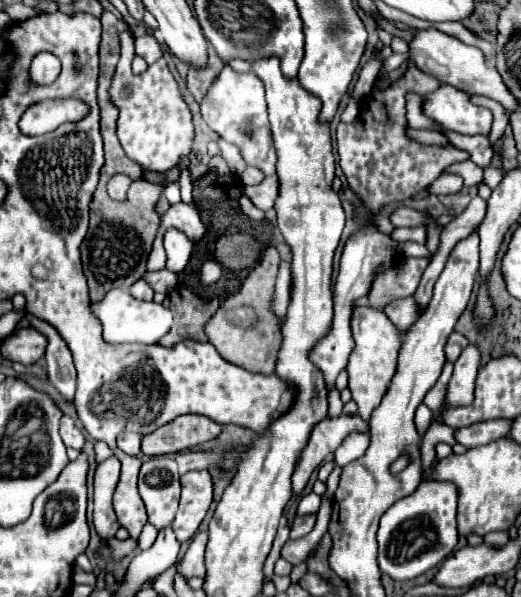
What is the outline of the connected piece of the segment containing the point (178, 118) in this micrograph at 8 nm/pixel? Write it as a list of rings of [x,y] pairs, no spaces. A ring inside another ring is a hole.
[[[121,34],[121,58],[117,62],[115,74],[111,78],[109,100],[119,108],[117,136],[125,154],[137,162],[143,170],[167,172],[173,168],[181,156],[187,156],[193,148],[193,124],[187,104],[181,100],[175,78],[171,76],[165,58],[151,64],[143,74],[133,76],[133,34]],[[129,86],[131,94],[125,96],[123,88]]]

